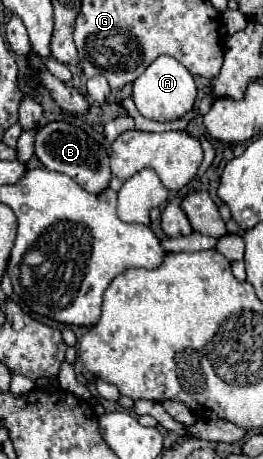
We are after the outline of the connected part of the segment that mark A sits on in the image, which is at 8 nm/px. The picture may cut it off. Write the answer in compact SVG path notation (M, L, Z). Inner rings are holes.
M161 55L157 57L143 75L133 83L133 101L139 113L151 121L175 121L189 113L197 99L197 85L193 75L175 59Z

